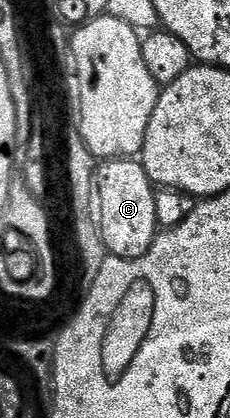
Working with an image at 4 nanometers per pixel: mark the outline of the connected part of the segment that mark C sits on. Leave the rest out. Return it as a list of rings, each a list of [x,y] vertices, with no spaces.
[[[141,159],[103,160],[94,177],[96,223],[109,255],[139,260],[152,246],[160,231],[156,218],[156,186],[148,178]]]

